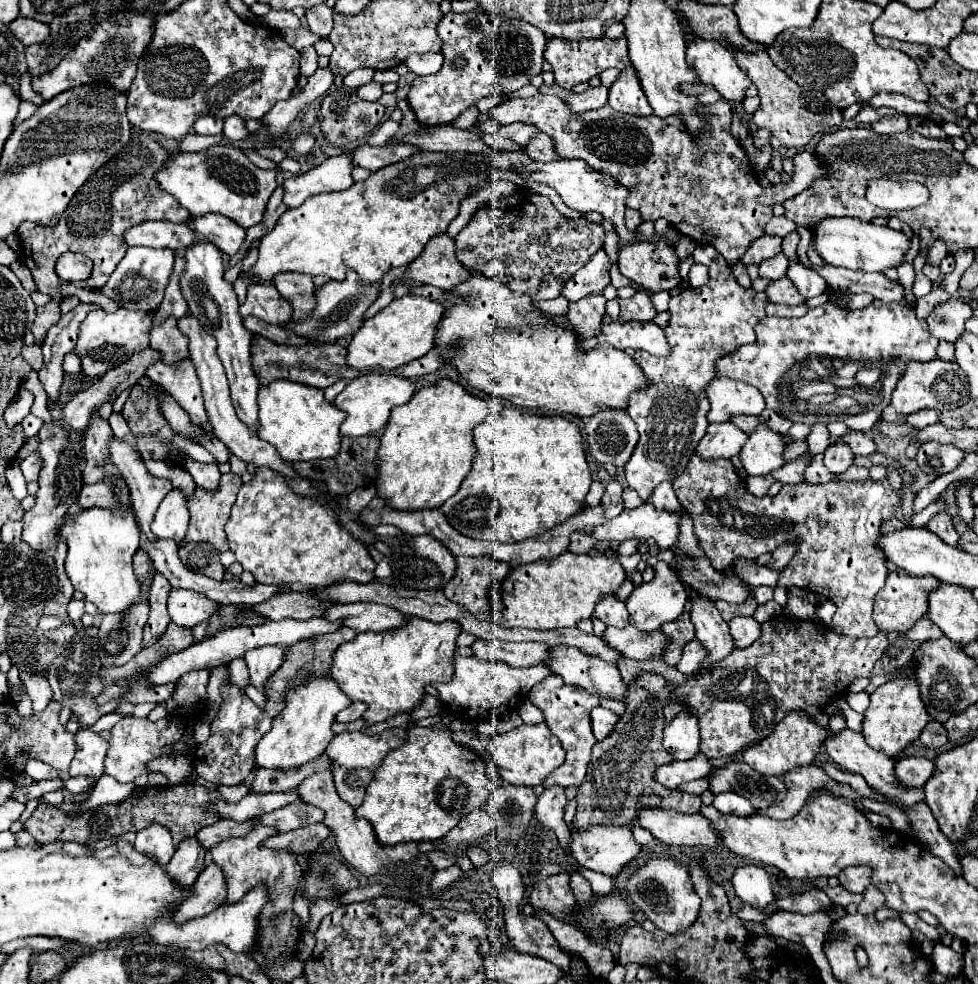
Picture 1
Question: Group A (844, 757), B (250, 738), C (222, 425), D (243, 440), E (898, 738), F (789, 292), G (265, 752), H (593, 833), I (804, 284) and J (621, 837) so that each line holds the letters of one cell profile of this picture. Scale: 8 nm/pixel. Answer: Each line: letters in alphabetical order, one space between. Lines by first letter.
A
B
C D
E
F
G
H J
I

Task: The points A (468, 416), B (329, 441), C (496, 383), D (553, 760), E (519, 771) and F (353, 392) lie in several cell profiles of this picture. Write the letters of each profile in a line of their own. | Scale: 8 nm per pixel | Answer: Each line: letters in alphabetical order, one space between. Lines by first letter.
A
B
C
D E
F

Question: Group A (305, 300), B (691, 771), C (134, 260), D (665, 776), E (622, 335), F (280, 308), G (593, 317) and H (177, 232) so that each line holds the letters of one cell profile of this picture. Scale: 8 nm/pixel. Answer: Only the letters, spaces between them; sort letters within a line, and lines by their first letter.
A
B D
C
E
F
G
H

